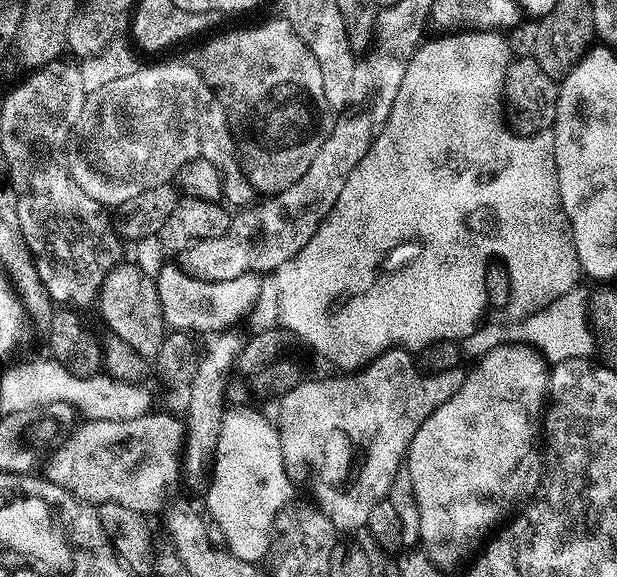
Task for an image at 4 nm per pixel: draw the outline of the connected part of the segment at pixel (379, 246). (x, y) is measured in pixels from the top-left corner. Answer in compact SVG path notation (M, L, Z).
M457 30L452 34L438 36L441 36L438 40L427 40L414 51L403 74L403 86L399 86L395 106L391 106L391 114L383 130L375 138L371 150L367 150L359 166L351 170L347 186L343 186L343 194L339 194L339 202L335 202L331 214L327 214L319 230L315 230L311 242L307 242L307 246L303 246L303 250L299 250L295 258L283 262L283 266L268 273L261 290L261 299L251 313L252 319L258 320L258 325L276 325L286 333L294 332L299 339L306 340L323 359L330 360L337 370L363 368L389 348L405 348L416 354L437 341L460 342L470 336L482 323L483 312L488 309L486 270L491 258L498 260L509 275L507 312L508 315L513 315L510 317L514 321L527 319L529 315L543 310L560 295L578 287L577 276L582 275L579 258L575 254L575 246L569 233L569 223L559 198L553 137L549 134L519 136L507 123L505 79L511 55L509 56L508 42L501 37L504 35L497 30Z

